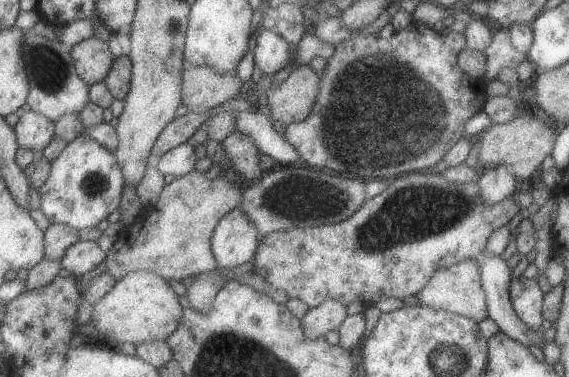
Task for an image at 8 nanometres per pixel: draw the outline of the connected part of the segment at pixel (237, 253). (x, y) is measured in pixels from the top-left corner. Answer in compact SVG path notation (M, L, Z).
M238 206L219 223L211 241L220 269L235 269L256 260L259 231Z

